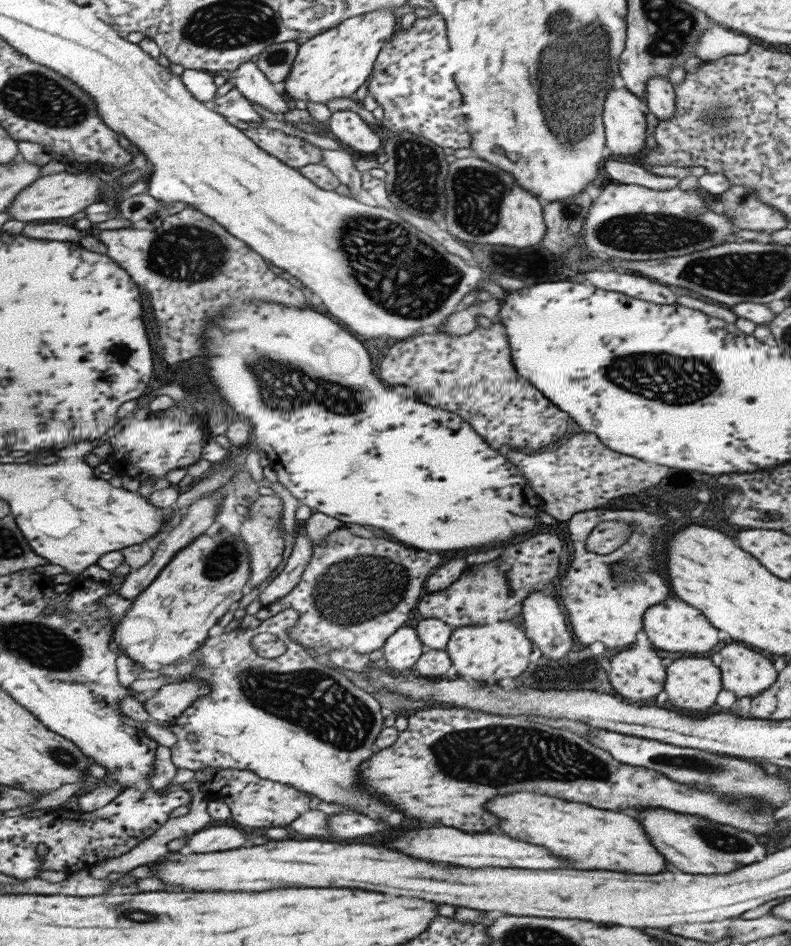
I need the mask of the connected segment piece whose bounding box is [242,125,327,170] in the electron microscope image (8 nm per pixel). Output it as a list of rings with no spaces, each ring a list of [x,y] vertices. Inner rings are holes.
[[[247,125],[242,133],[267,154],[296,170],[306,164],[325,164],[327,160],[318,147],[278,130]]]

